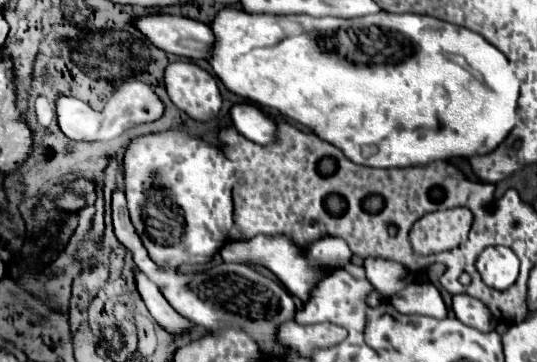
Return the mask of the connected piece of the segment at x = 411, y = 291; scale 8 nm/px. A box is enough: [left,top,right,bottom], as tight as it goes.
[387,283,445,319]

